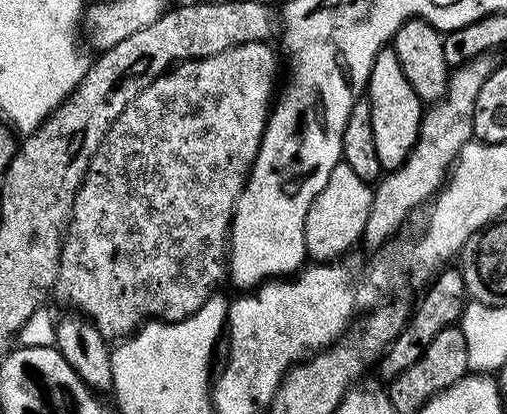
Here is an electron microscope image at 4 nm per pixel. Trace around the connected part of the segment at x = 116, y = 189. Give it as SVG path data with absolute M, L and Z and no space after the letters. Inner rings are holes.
M249 42L240 44L236 48L228 48L228 52L220 52L216 56L179 62L152 84L148 84L148 88L144 88L144 92L140 92L136 100L132 100L132 104L124 108L124 112L120 112L120 116L108 128L98 150L90 157L88 172L76 192L76 200L70 213L70 223L66 225L66 236L62 240L62 251L58 261L58 279L53 293L59 294L62 299L74 305L71 307L77 313L89 318L103 338L125 340L143 322L151 320L164 322L184 320L195 314L212 295L219 293L221 286L218 285L222 281L224 283L227 281L230 221L234 215L236 200L256 160L260 140L266 131L266 119L269 118L272 109L272 99L276 94L274 81L278 78L280 58L276 50L274 55L272 47L273 45L265 42Z

